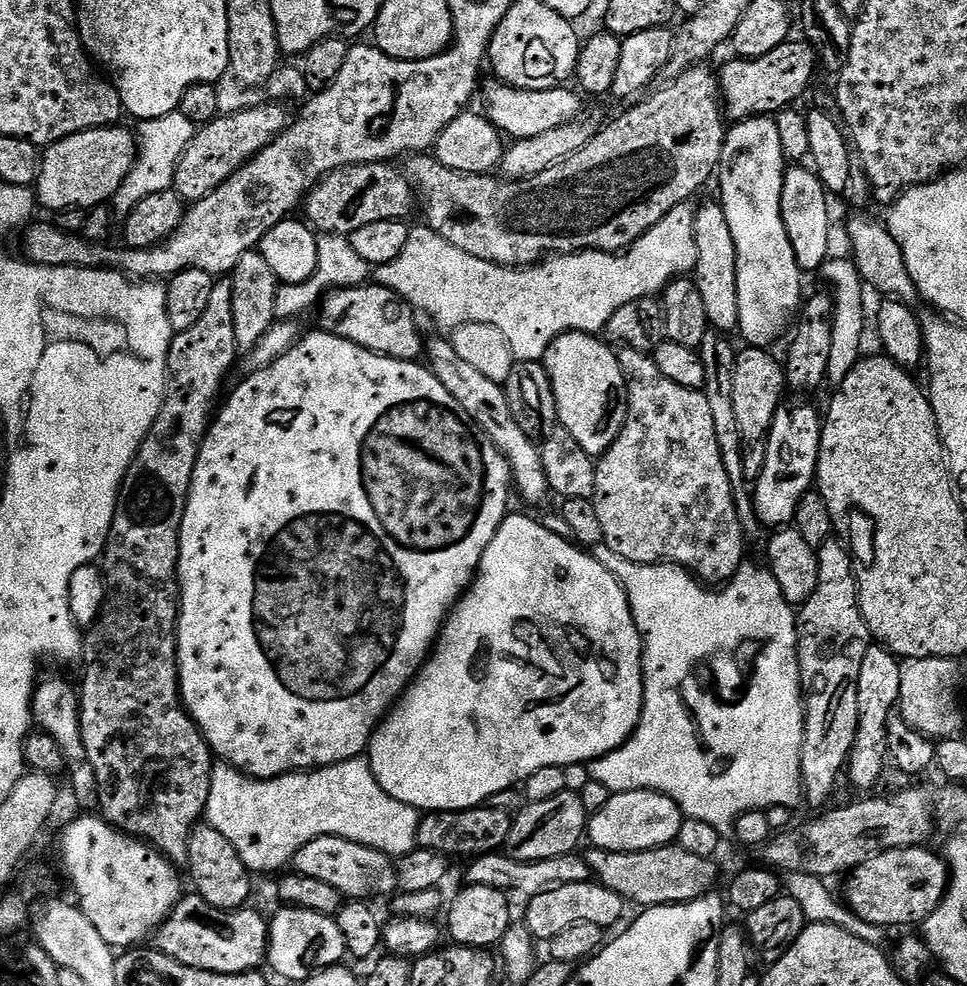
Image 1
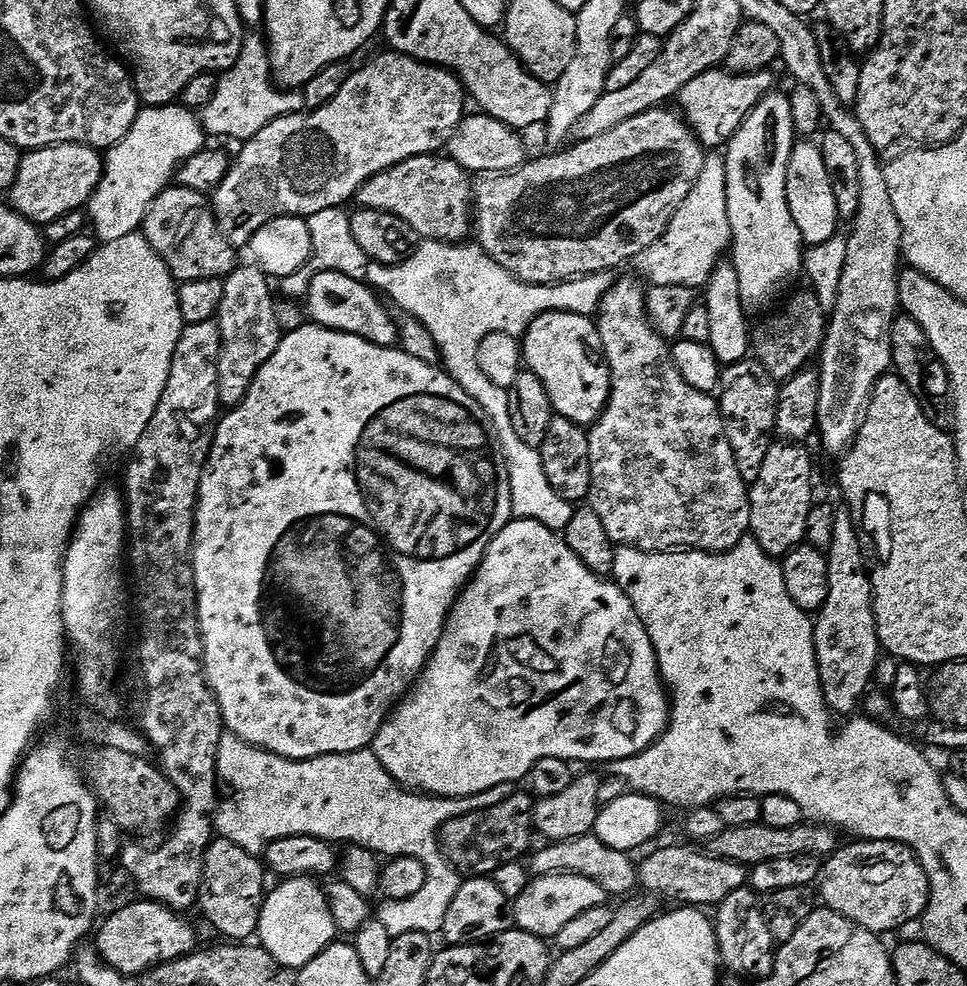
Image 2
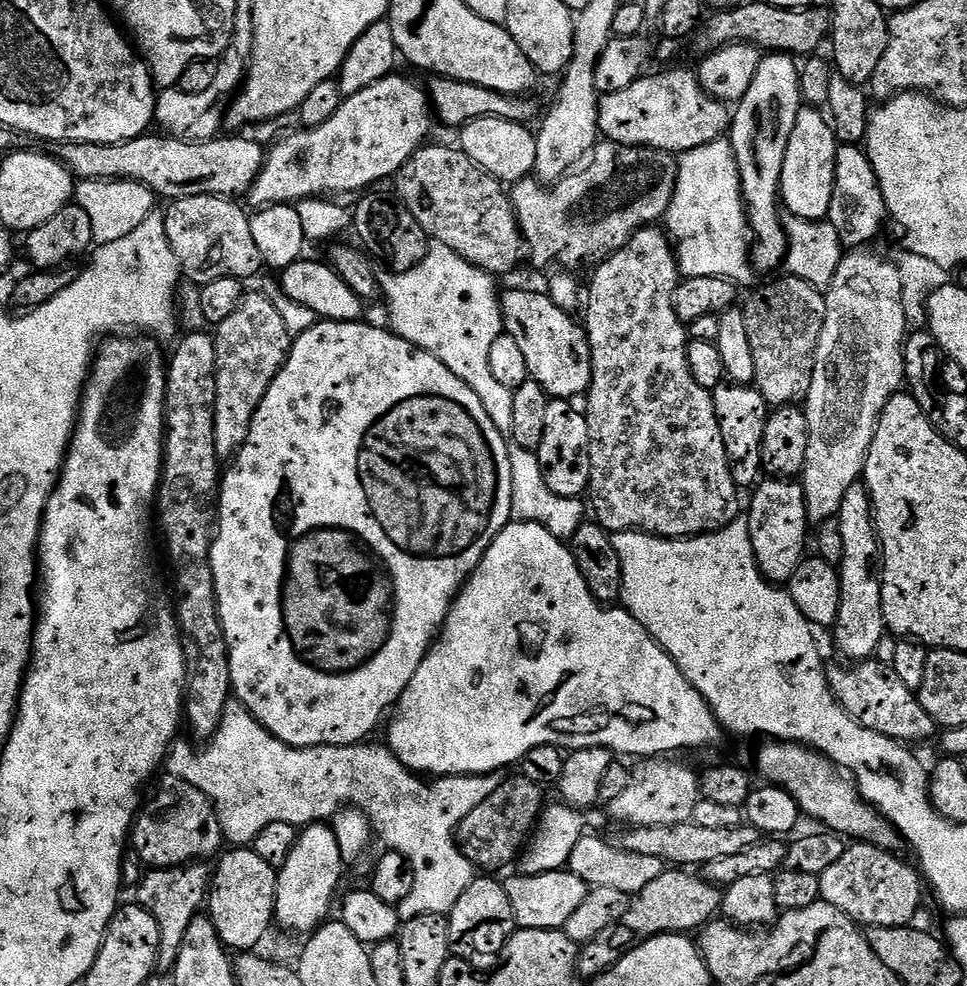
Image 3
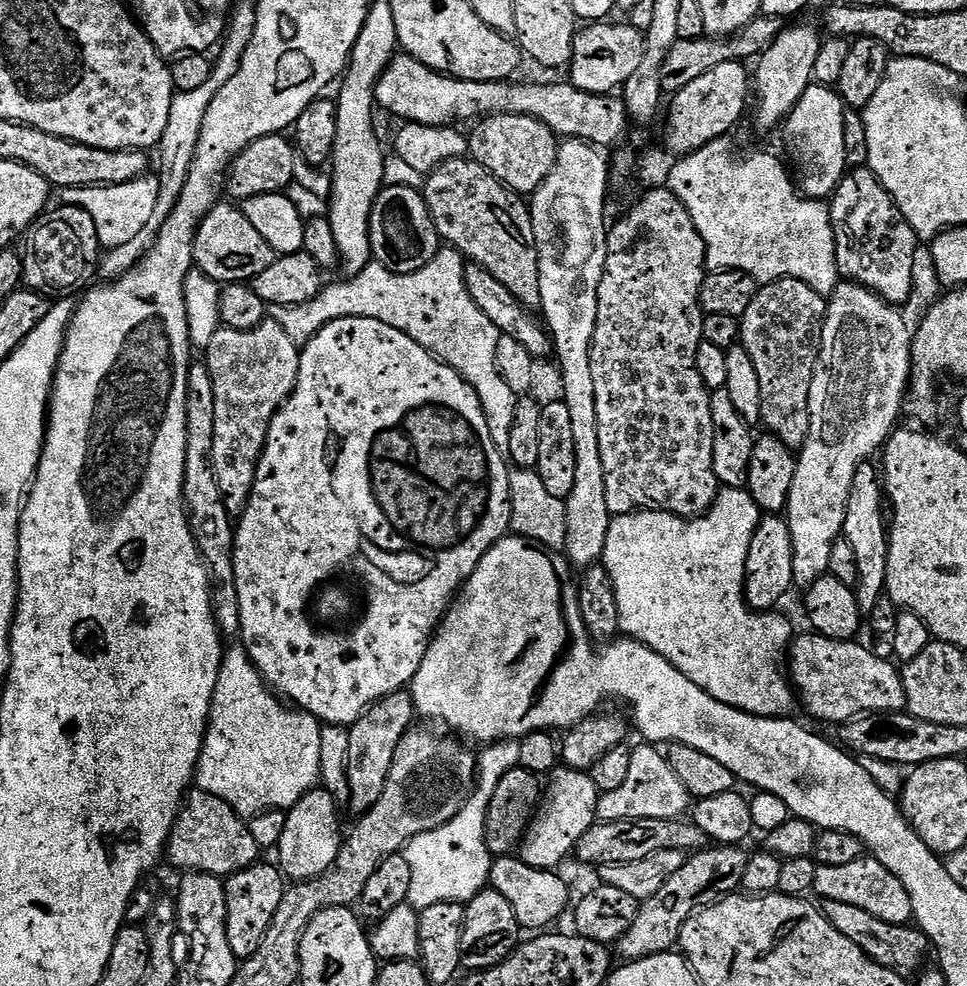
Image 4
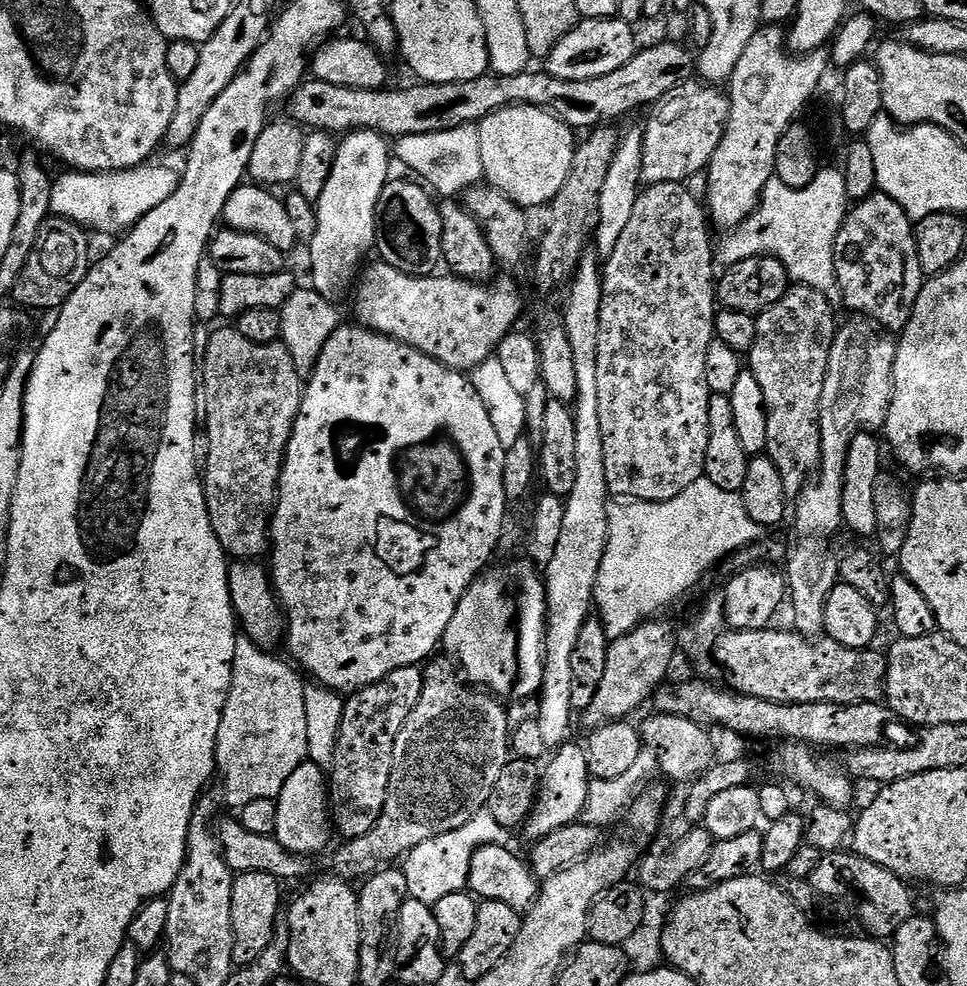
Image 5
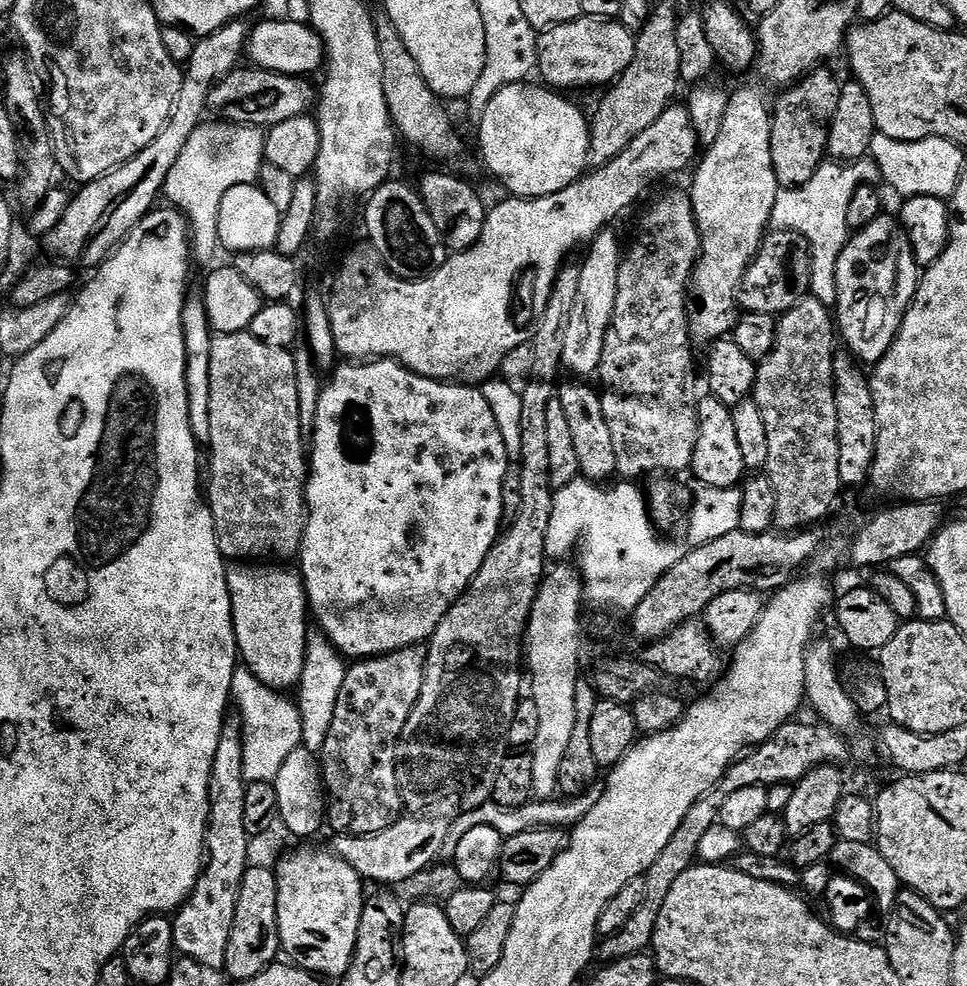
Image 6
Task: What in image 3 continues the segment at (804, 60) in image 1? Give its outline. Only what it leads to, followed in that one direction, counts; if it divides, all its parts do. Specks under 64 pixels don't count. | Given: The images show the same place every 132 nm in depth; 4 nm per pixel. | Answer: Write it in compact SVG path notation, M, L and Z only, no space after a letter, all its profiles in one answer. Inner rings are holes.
M688 68L645 74L626 90L601 95L599 101L600 136L621 148L653 148L679 154L725 139L732 127L733 109L713 100L701 86L699 75Z

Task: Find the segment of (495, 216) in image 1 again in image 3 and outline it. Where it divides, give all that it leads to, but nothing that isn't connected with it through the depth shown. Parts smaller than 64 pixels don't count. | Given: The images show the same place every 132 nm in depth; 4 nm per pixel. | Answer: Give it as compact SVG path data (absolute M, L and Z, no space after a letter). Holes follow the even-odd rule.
M608 146L601 160L591 160L551 187L535 178L519 180L511 185L512 208L534 267L548 268L551 264L561 264L564 267L561 269L576 270L572 268L580 268L583 264L595 266L622 250L622 246L626 246L636 232L659 225L667 217L678 178L678 160L673 153L653 148Z

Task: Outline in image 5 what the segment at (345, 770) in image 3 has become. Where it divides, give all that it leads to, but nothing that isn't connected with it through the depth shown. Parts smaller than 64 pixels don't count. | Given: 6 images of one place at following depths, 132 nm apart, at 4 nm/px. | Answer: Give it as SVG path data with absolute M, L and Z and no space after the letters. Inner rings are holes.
M237 635L232 663L232 681L222 722L218 726L216 735L216 772L218 780L220 776L221 782L224 783L223 799L226 804L228 799L232 810L238 810L246 806L246 802L254 802L258 798L279 800L282 786L286 786L286 778L290 778L290 774L299 764L308 760L305 681L300 681L301 673L287 659L279 660L272 655L276 654L260 648L249 636ZM486 810L479 812L466 826L458 826L450 834L442 834L422 842L417 848L403 857L402 867L406 874L408 896L418 902L434 905L438 898L446 898L446 894L458 894L468 888L470 858L483 844L511 845L513 833L509 829L498 826L494 818Z

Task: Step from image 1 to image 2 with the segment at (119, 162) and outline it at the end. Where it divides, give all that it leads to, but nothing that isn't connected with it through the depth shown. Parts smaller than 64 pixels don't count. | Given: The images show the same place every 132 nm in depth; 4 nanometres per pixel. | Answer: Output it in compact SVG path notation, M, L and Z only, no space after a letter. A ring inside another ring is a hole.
M55 144L52 148L28 150L21 155L18 178L10 190L11 207L37 226L54 222L54 218L62 218L62 214L81 211L87 205L98 182L104 173L104 156L97 149L87 148L84 144Z

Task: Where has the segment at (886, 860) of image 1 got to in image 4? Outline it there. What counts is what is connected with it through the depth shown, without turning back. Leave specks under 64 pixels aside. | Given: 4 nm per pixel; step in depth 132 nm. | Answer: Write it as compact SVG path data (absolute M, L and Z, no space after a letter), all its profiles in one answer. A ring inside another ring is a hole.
M861 858L854 862L846 862L846 866L819 865L814 874L812 892L820 900L847 902L849 906L859 906L866 914L874 914L874 918L882 918L882 922L891 924L908 924L913 919L910 906L910 894L906 894L906 886L882 866L882 862L871 858Z

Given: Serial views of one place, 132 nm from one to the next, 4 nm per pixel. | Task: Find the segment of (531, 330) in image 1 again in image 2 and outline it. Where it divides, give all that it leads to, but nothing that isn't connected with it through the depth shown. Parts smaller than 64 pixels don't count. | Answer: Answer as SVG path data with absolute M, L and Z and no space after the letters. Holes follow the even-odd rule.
M720 154L705 155L702 174L694 182L694 190L686 194L686 202L678 206L670 226L641 256L639 275L648 276L649 285L690 286L699 289L707 285L716 265L725 259L732 242L730 218L726 206L726 166L724 156ZM424 240L413 247L412 253L401 264L373 267L370 272L371 283L385 297L391 298L398 306L409 311L414 318L418 318L418 322L422 322L426 330L430 330L431 337L438 344L444 371L458 386L462 386L462 390L466 390L466 394L470 394L470 398L474 398L474 402L478 402L478 406L482 406L486 418L492 424L492 429L496 431L496 441L500 443L502 458L506 462L513 517L517 520L532 520L536 524L546 526L554 533L563 533L564 528L570 526L570 518L574 511L573 501L563 500L558 490L550 486L550 481L546 479L546 470L542 470L540 449L526 446L526 442L518 438L518 433L514 430L514 421L510 419L508 389L494 386L490 378L482 374L482 366L478 366L478 346L482 346L482 338L490 334L523 337L534 322L534 318L538 318L543 312L569 312L583 316L599 313L602 298L614 283L613 277L601 274L573 278L562 284L523 284L505 268L498 266L498 262L494 262L486 253L480 251L479 247L464 247L468 246L463 243L443 244L440 240Z

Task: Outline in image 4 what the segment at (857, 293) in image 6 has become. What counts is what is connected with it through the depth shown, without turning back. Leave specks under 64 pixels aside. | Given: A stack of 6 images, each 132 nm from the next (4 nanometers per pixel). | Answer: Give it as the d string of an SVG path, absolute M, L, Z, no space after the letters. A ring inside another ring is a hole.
M851 169L830 197L836 265L841 277L876 292L888 304L904 306L916 280L916 232L872 169Z

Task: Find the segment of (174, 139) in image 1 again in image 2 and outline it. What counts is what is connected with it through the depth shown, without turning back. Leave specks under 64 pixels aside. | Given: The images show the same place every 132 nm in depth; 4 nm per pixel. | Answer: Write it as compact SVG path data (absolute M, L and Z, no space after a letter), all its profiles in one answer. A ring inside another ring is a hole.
M179 102L163 104L157 108L141 107L136 128L184 128L184 153L180 156L179 150L171 148L166 141L159 140L156 136L139 136L139 131L136 130L126 134L122 142L107 149L104 156L104 173L86 205L91 231L97 241L106 244L118 242L118 238L126 238L126 234L141 231L154 198L158 198L158 194L162 194L164 189L173 183L182 163L182 156L184 160L189 160L206 148L203 123L195 111L185 108Z

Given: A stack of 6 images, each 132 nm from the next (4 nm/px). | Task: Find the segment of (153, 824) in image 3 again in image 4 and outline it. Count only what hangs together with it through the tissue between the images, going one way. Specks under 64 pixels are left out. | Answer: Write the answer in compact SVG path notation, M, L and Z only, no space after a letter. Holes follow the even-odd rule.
M193 787L184 798L178 818L168 835L167 863L184 872L205 872L227 878L246 870L261 859L262 850L250 835L248 820L240 816L222 798Z

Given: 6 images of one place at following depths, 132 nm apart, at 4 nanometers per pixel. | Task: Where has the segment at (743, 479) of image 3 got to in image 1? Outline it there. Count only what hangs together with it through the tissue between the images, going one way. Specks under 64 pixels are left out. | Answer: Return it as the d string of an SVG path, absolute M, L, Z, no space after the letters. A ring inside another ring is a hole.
M745 347L737 351L734 366L734 414L738 418L738 434L742 434L744 443L742 446L744 477L749 482L755 482L762 474L774 414L779 410L785 399L784 392L786 393L785 365L781 361L779 364L770 353L771 351L763 348Z

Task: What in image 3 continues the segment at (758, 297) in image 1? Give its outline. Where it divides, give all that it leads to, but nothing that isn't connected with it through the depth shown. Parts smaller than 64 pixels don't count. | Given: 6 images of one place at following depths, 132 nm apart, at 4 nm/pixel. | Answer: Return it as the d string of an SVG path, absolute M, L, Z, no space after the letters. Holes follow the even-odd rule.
M768 54L761 59L758 74L754 74L754 82L750 82L750 90L746 90L732 114L730 139L740 171L744 206L748 210L748 227L754 237L750 244L750 259L752 267L760 274L774 271L779 264L781 267L788 254L788 236L784 232L780 209L780 179L786 142L790 142L790 130L794 130L801 107L797 61L787 54Z

